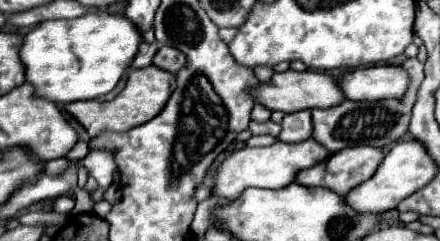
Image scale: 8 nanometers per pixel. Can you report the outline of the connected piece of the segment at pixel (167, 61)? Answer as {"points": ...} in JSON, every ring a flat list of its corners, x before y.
{"points":[[163,45,163,47,159,47,157,55,153,57,153,65,157,65,163,71,175,73,175,71,179,71,179,67,185,65,185,55,173,47]]}

